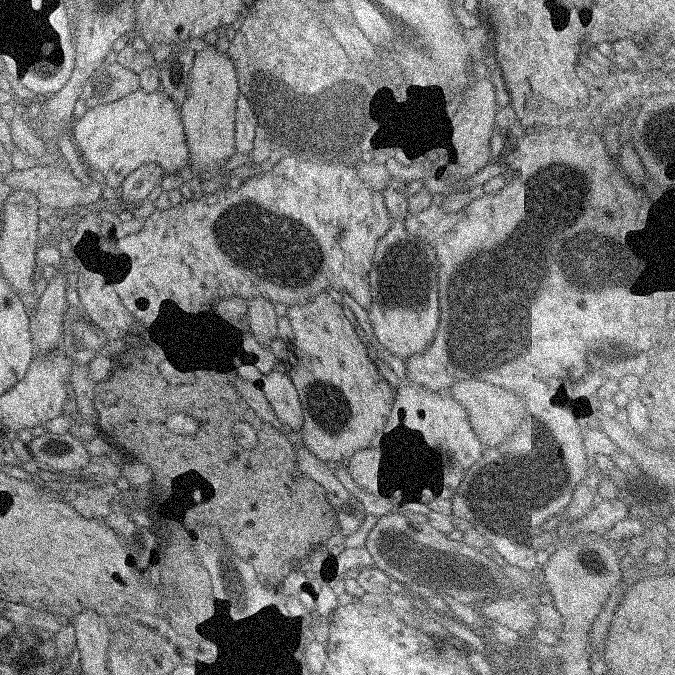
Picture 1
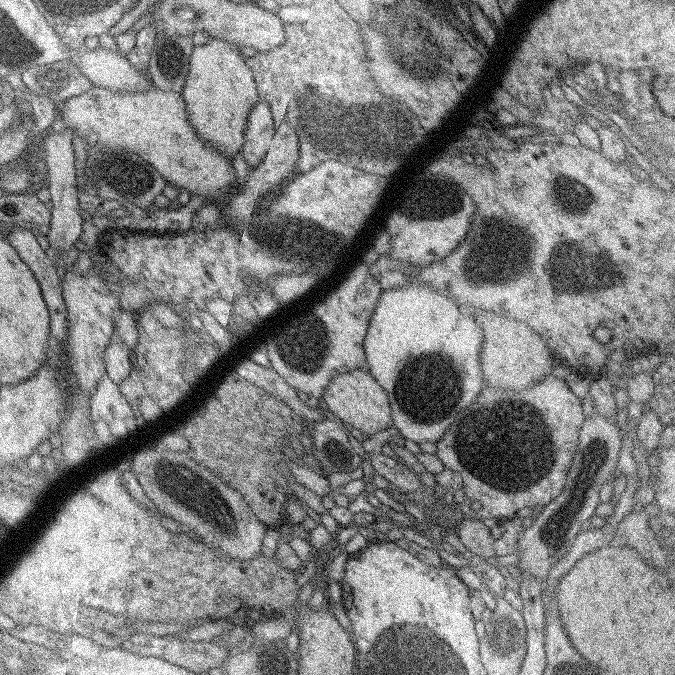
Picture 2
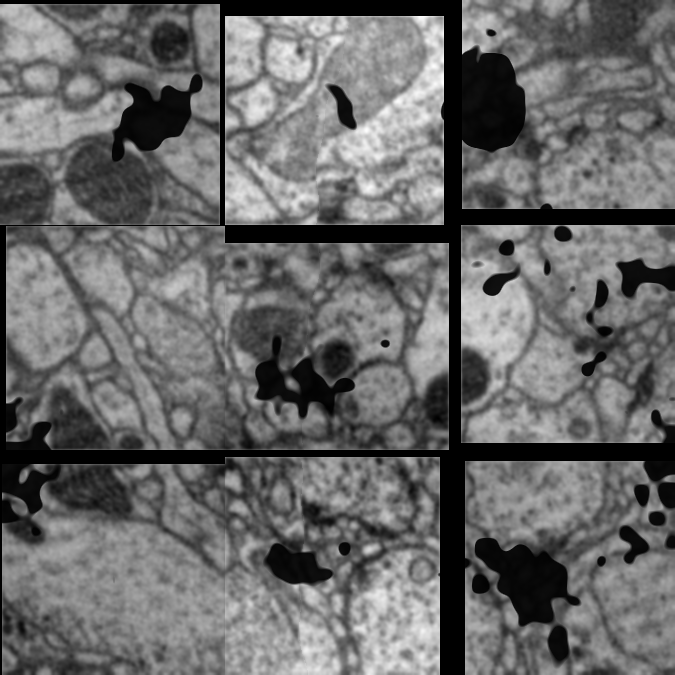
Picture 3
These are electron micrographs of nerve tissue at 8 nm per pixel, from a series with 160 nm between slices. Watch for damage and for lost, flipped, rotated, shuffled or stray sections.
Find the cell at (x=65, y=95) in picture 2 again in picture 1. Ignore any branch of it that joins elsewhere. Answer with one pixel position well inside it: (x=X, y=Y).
(x=103, y=85)

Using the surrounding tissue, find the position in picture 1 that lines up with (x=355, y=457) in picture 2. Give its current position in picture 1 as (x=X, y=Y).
(x=361, y=510)

